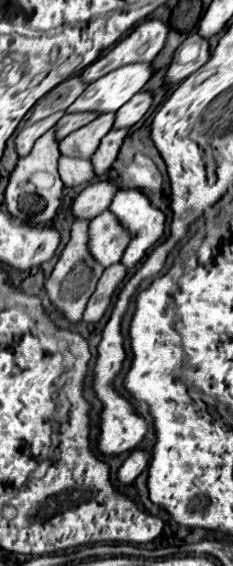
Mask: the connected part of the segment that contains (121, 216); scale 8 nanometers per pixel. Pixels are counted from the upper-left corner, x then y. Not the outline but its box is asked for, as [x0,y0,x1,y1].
[108,190,166,272]

